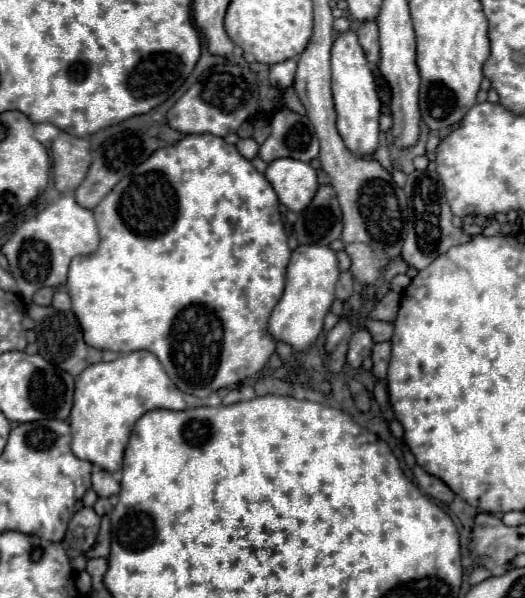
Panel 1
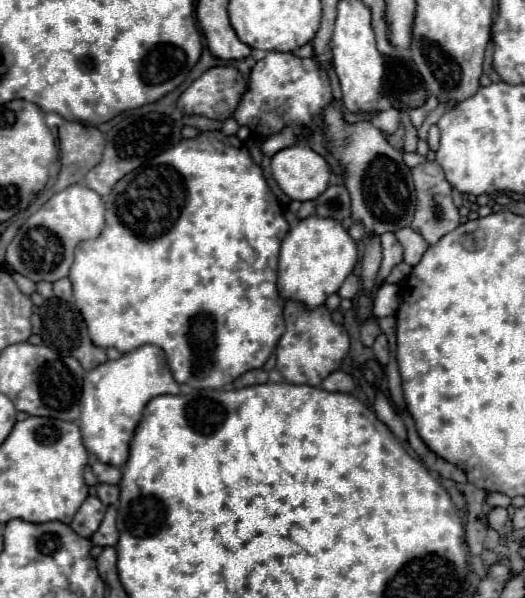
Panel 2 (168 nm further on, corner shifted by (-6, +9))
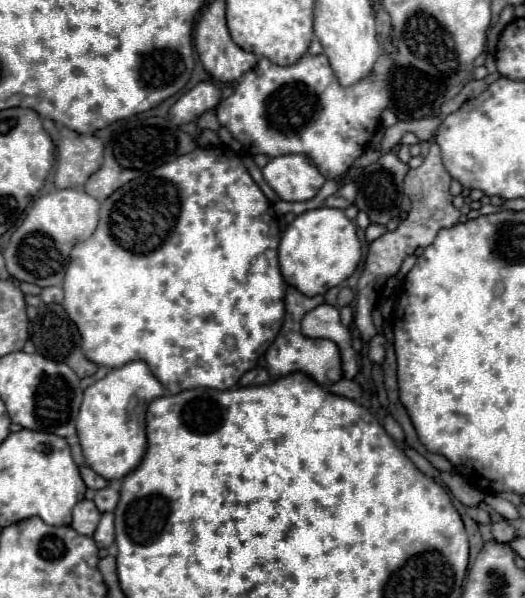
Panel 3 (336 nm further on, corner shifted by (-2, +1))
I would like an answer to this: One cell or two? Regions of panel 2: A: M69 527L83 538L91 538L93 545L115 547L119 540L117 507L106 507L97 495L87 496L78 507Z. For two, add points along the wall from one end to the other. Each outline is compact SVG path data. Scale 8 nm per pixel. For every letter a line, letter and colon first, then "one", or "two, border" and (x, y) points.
A: two, border (107, 507), (100, 522), (91, 537)

